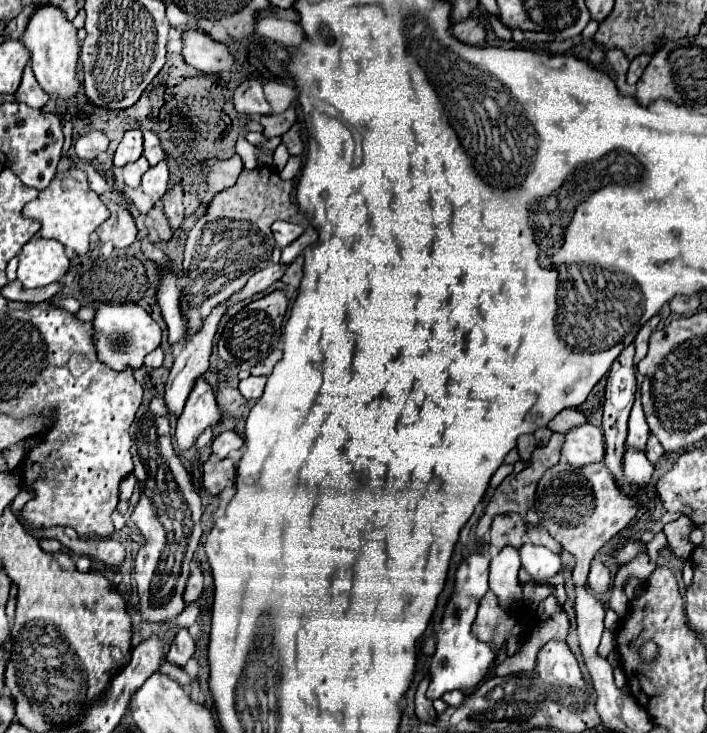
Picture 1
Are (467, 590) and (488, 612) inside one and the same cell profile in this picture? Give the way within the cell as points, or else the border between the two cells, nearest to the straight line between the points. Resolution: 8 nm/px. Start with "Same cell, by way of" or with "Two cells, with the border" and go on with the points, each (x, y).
Two cells, with the border (489, 590), (485, 598), (481, 599), (479, 603), (479, 610), (477, 611), (472, 630), (481, 641), (492, 642), (497, 655)

